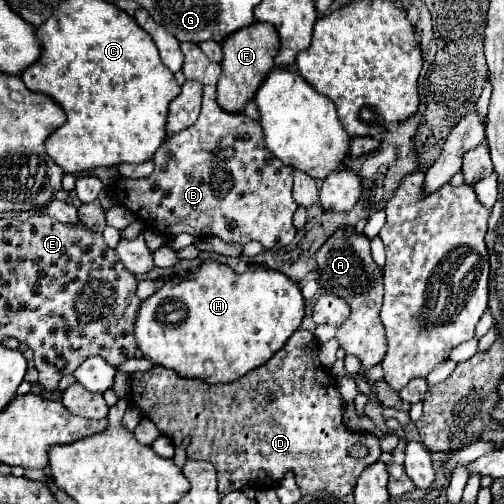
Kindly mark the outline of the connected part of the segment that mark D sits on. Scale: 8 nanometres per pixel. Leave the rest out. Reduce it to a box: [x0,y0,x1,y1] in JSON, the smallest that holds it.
[132,329,382,499]

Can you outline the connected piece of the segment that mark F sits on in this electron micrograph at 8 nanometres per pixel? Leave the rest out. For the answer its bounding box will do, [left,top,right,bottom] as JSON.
[218,23,280,113]

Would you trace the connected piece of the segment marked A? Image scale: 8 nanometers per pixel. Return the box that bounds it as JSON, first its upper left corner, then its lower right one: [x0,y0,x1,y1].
[316,229,386,377]

